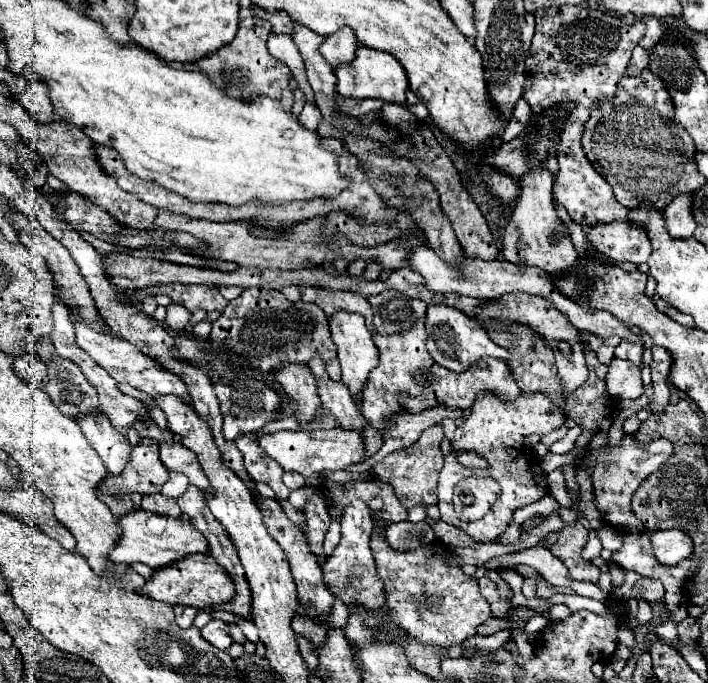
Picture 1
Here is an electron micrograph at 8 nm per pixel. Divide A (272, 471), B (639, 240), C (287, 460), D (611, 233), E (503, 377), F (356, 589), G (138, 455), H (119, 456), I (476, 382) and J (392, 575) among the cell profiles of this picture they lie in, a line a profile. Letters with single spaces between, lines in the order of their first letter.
A
B D
C
E I
F
G
H
J

